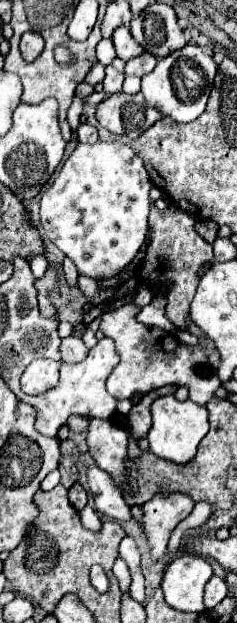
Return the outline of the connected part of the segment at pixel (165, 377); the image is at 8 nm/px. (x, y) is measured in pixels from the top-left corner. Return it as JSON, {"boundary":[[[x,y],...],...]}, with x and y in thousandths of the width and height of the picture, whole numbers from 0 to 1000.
{"boundary":[[[519,488],[494,498],[443,501],[426,507],[426,530],[435,536],[485,546],[485,562],[502,568],[502,584],[451,607],[451,629],[494,642],[553,639],[570,629],[620,632],[654,623],[705,616],[755,616],[797,626],[797,639],[848,652],[865,652],[890,639],[907,639],[907,626],[924,623],[916,600],[857,604],[831,597],[831,587],[865,584],[865,559],[857,555],[781,555],[730,536],[679,526],[629,526],[570,514],[586,491]]]}

